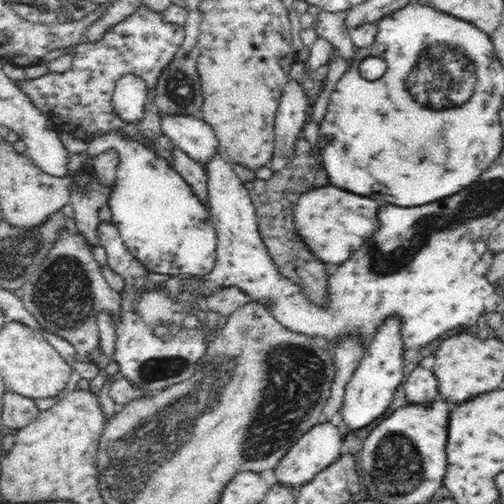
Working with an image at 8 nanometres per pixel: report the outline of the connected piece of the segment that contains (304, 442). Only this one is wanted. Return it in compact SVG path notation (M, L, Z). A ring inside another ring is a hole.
M322 420L321 423L308 430L306 434L298 439L298 442L288 450L279 464L273 468L276 482L279 482L282 486L291 486L294 489L304 486L316 474L322 472L324 468L330 466L341 457L340 446L344 442L344 438L342 438L338 428L333 426L331 422Z

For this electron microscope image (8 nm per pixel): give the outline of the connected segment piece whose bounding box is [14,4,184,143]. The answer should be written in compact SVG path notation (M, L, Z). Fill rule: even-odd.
M140 5L132 14L118 21L100 40L75 46L71 67L63 73L46 73L34 79L17 80L18 89L47 113L47 119L59 132L66 132L76 140L90 142L96 134L118 130L132 140L154 140L162 135L159 110L154 104L155 86L160 72L181 52L184 27L166 21L162 13ZM124 74L141 76L147 84L144 118L138 124L124 122L115 113L112 97L118 78Z

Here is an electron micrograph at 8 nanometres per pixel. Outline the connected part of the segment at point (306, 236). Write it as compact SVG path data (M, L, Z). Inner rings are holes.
M327 184L324 187L312 187L297 198L293 221L299 237L317 259L339 265L347 261L378 230L379 206L372 198Z

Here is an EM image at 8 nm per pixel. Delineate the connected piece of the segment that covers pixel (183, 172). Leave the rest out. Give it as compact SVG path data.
M174 147L171 151L176 172L191 186L202 204L208 204L208 177L202 164Z

